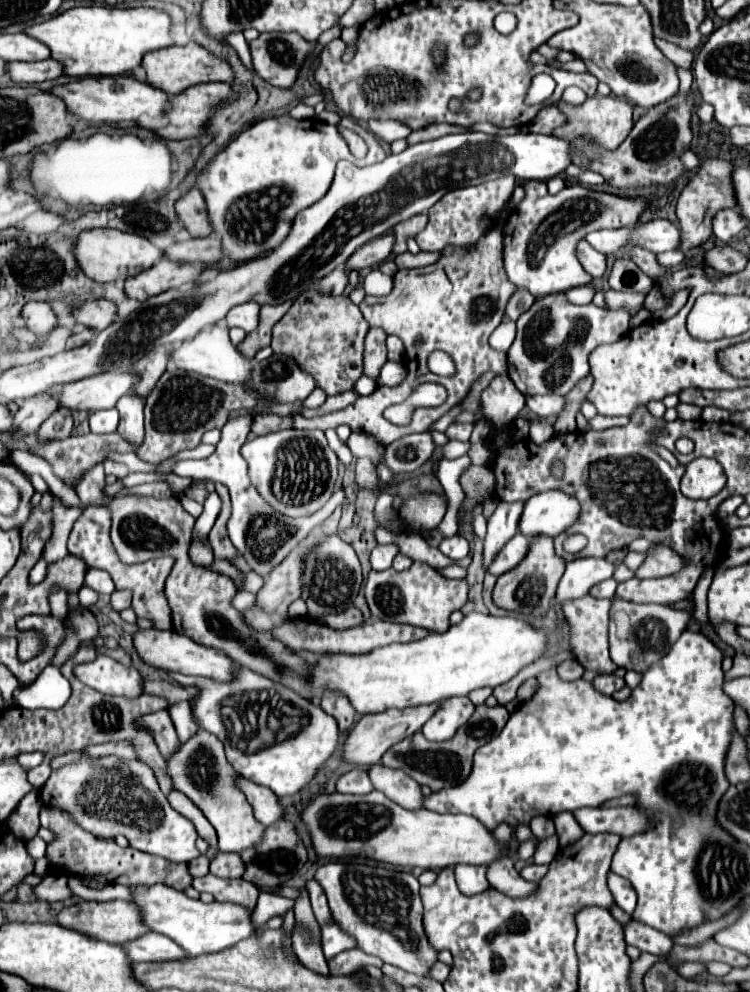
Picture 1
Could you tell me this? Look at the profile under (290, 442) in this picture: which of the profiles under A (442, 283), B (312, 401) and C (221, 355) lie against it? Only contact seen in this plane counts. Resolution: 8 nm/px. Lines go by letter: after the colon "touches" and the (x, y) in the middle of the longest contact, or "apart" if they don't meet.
A: touches (308, 429)
B: apart
C: apart

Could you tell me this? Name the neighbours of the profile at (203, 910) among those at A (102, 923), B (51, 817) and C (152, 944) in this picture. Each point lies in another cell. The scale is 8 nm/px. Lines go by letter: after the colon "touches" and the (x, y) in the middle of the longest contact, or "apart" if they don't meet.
A: touches (140, 915)
B: touches (155, 884)
C: touches (172, 940)

